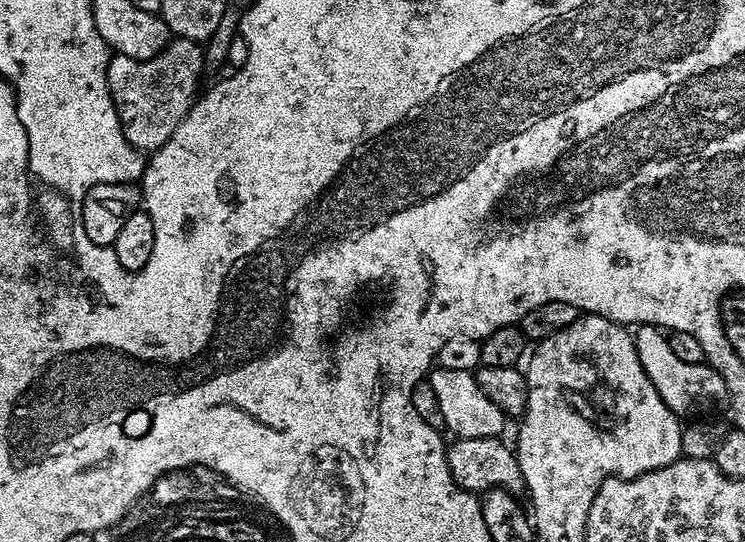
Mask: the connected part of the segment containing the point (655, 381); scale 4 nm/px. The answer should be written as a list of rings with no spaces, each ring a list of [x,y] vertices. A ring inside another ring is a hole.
[[[639,325],[635,329],[634,339],[642,368],[646,370],[651,384],[658,390],[659,397],[666,402],[666,406],[677,417],[685,418],[684,416],[688,414],[708,412],[729,401],[725,375],[714,370],[707,363],[684,362],[682,358],[674,354],[674,350],[669,346],[667,335],[657,326]]]

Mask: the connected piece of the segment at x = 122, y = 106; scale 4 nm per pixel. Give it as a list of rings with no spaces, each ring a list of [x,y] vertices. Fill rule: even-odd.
[[[183,38],[169,39],[164,49],[149,60],[135,60],[129,56],[113,55],[108,61],[108,89],[112,95],[125,138],[141,153],[151,154],[161,148],[174,134],[174,130],[188,117],[188,111],[197,99],[196,86],[200,71],[206,68],[206,52],[197,41]]]

